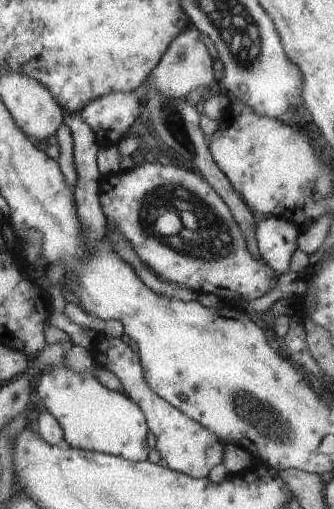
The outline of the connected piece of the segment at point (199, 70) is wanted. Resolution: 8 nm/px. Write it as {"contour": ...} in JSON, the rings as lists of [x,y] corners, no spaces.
{"contour":[[[191,23],[170,42],[159,64],[152,70],[151,86],[161,95],[167,95],[169,99],[186,100],[185,97],[191,90],[199,86],[210,88],[211,84],[217,84],[213,74],[213,59],[209,56],[203,41],[199,39],[199,34],[198,28]]]}

